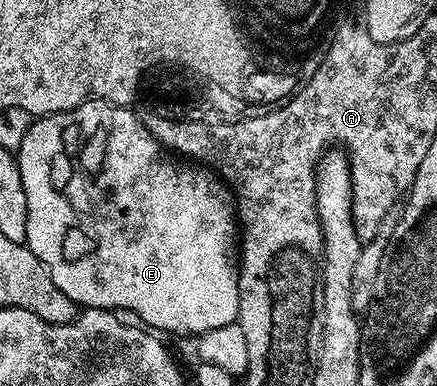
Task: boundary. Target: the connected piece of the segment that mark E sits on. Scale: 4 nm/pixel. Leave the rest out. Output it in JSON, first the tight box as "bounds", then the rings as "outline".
{"bounds":[18,97,240,337],"outline":[[[95,97],[79,103],[74,109],[69,111],[59,111],[53,115],[45,115],[36,117],[28,124],[28,132],[26,137],[22,137],[22,145],[18,152],[18,162],[20,172],[22,173],[22,189],[26,189],[26,237],[24,243],[34,253],[34,257],[38,257],[38,261],[42,261],[42,265],[50,273],[50,277],[54,281],[54,285],[58,289],[62,289],[62,293],[66,293],[66,297],[70,297],[77,305],[84,309],[99,309],[101,311],[121,311],[122,309],[130,309],[135,313],[137,320],[145,328],[155,329],[157,332],[169,331],[172,335],[192,335],[199,337],[207,333],[208,330],[219,329],[222,326],[230,325],[237,322],[240,318],[240,310],[238,309],[238,301],[240,300],[240,264],[238,262],[238,219],[236,213],[236,204],[232,198],[232,192],[226,186],[223,179],[219,178],[215,171],[204,165],[197,165],[192,161],[185,161],[180,157],[173,157],[165,148],[148,131],[146,124],[143,124],[135,110],[128,107],[118,107],[114,103],[107,102]]]}

